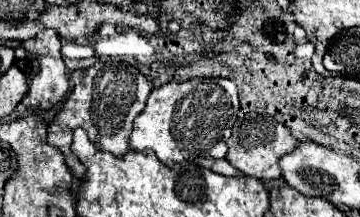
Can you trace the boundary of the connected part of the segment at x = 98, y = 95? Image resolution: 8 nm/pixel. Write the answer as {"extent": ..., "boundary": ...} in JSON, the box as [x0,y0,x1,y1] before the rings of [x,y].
{"extent":[47,62,151,180],"boundary":[[[97,62],[85,70],[75,70],[71,78],[75,84],[73,92],[63,104],[63,108],[57,112],[55,120],[47,126],[47,142],[63,152],[71,174],[77,180],[83,180],[85,166],[71,152],[73,130],[81,126],[97,148],[111,152],[115,156],[123,156],[129,150],[129,134],[131,134],[133,118],[145,108],[151,86],[145,80],[145,76],[135,66],[129,66],[129,64]]]}

